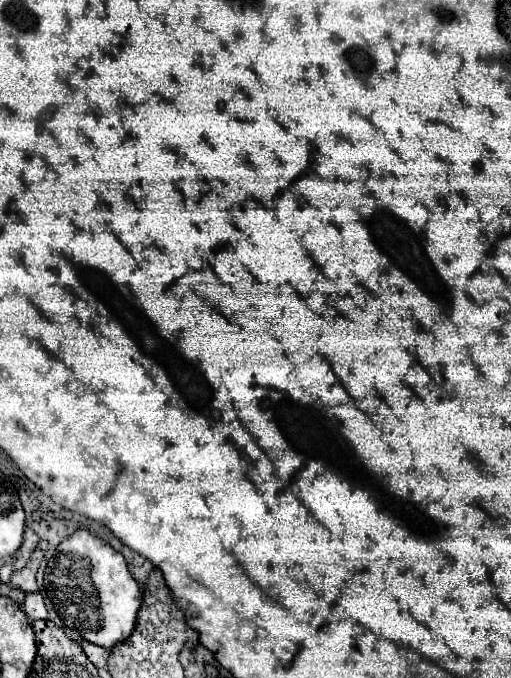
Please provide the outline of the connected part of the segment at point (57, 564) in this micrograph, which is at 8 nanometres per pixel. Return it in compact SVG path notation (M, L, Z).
M76 530L58 544L56 554L46 566L44 588L64 626L76 630L84 640L96 646L112 650L128 640L136 626L142 604L140 586L132 578L122 554L88 530Z

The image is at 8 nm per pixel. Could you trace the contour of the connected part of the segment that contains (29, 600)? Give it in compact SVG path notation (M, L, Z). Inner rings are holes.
M30 592L30 594L26 594L26 600L24 600L24 604L22 604L22 610L26 612L28 620L46 618L46 606L44 606L42 594L40 594L40 592Z

